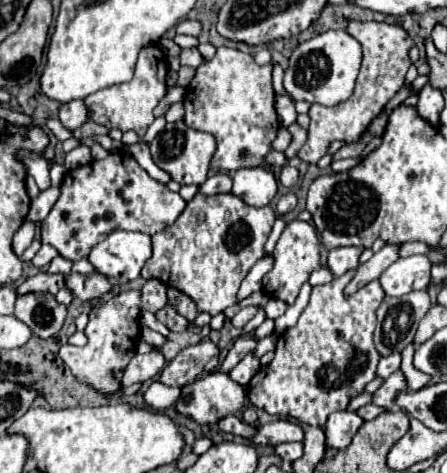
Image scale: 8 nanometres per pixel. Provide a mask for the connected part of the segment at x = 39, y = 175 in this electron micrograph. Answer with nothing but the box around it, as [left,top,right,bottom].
[19,151,51,191]

